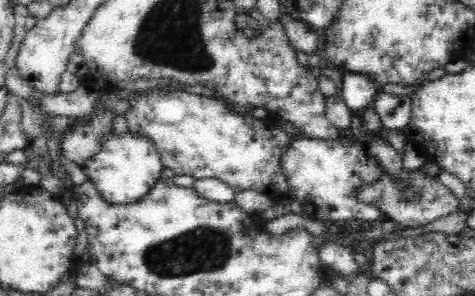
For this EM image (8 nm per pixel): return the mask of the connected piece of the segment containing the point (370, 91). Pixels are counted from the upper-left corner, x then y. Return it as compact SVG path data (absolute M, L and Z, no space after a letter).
M342 72L342 100L352 112L365 109L375 102L376 96L381 92L380 84L360 73Z

